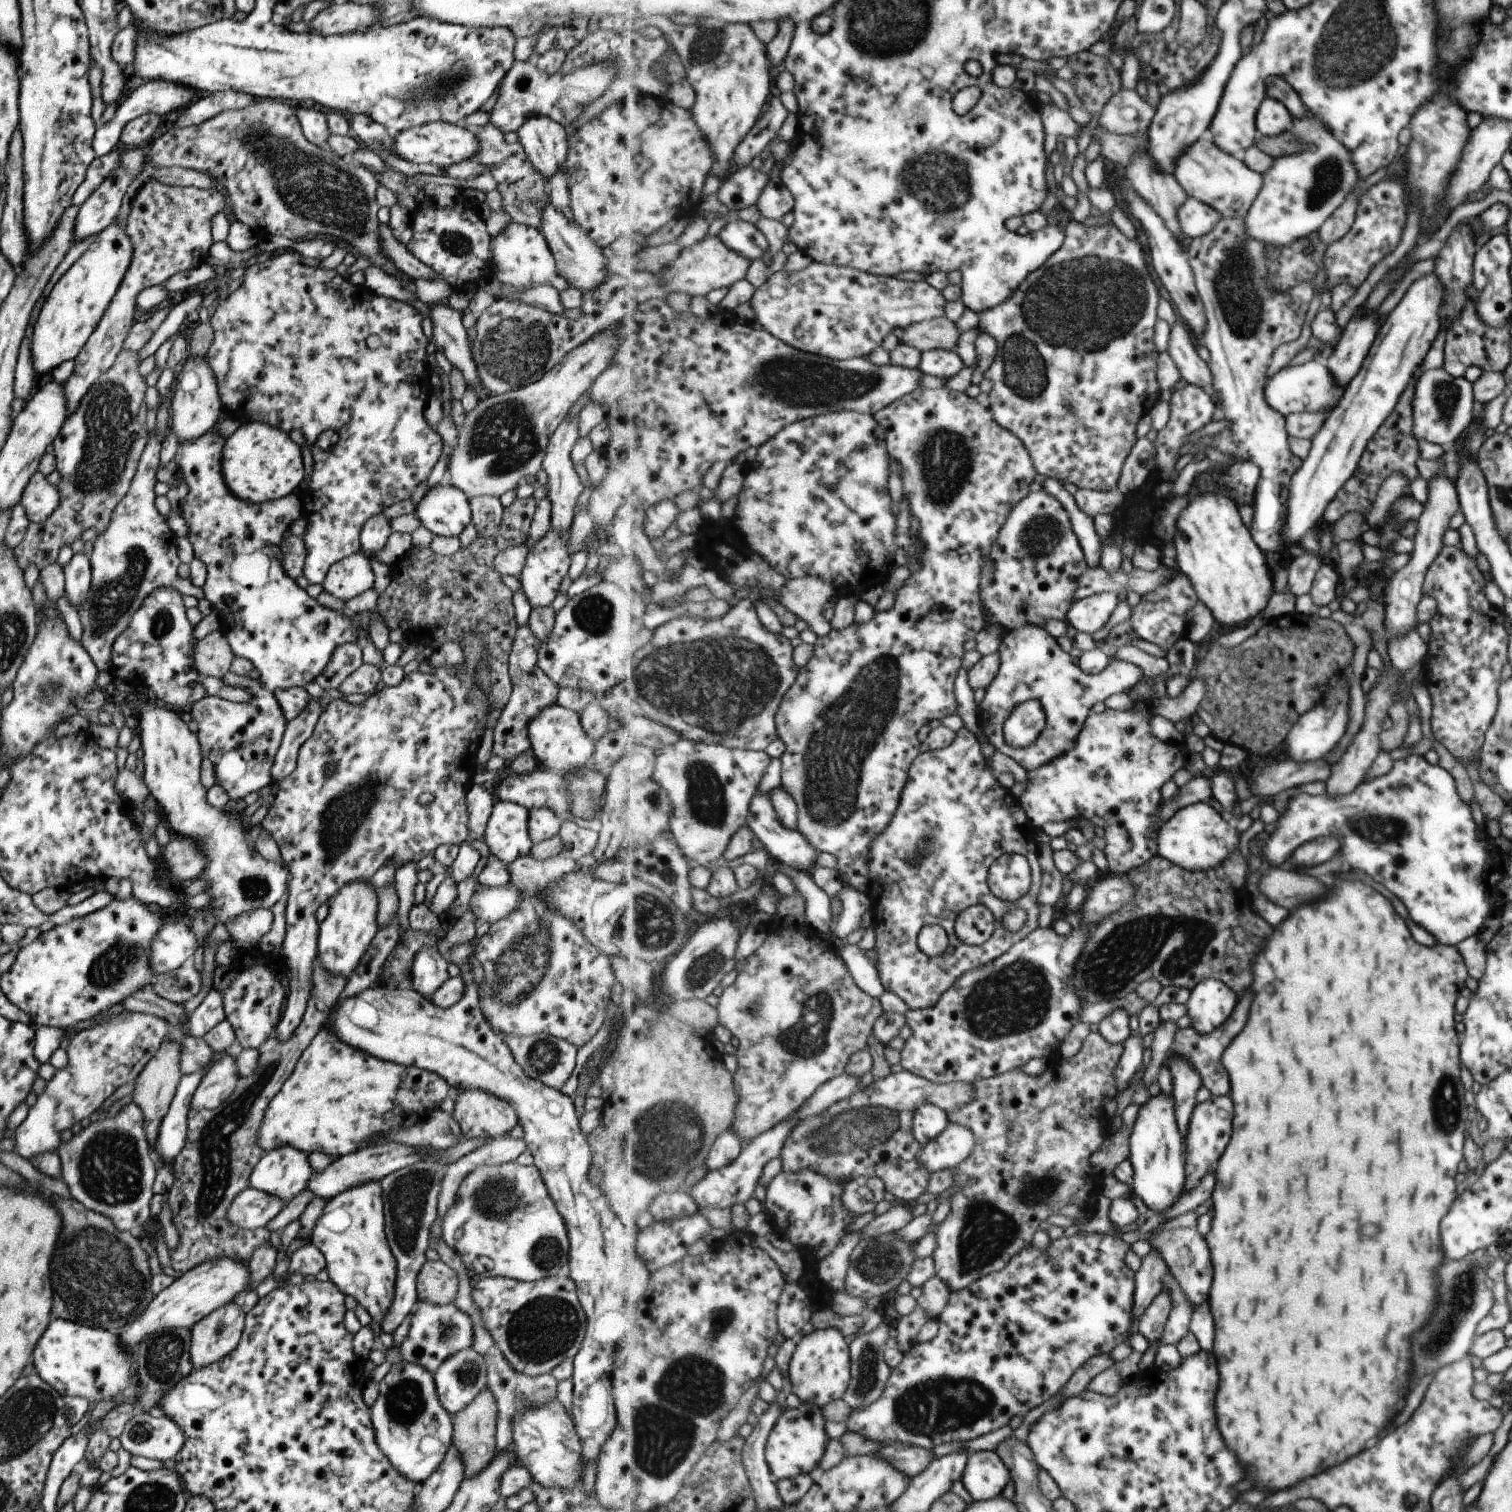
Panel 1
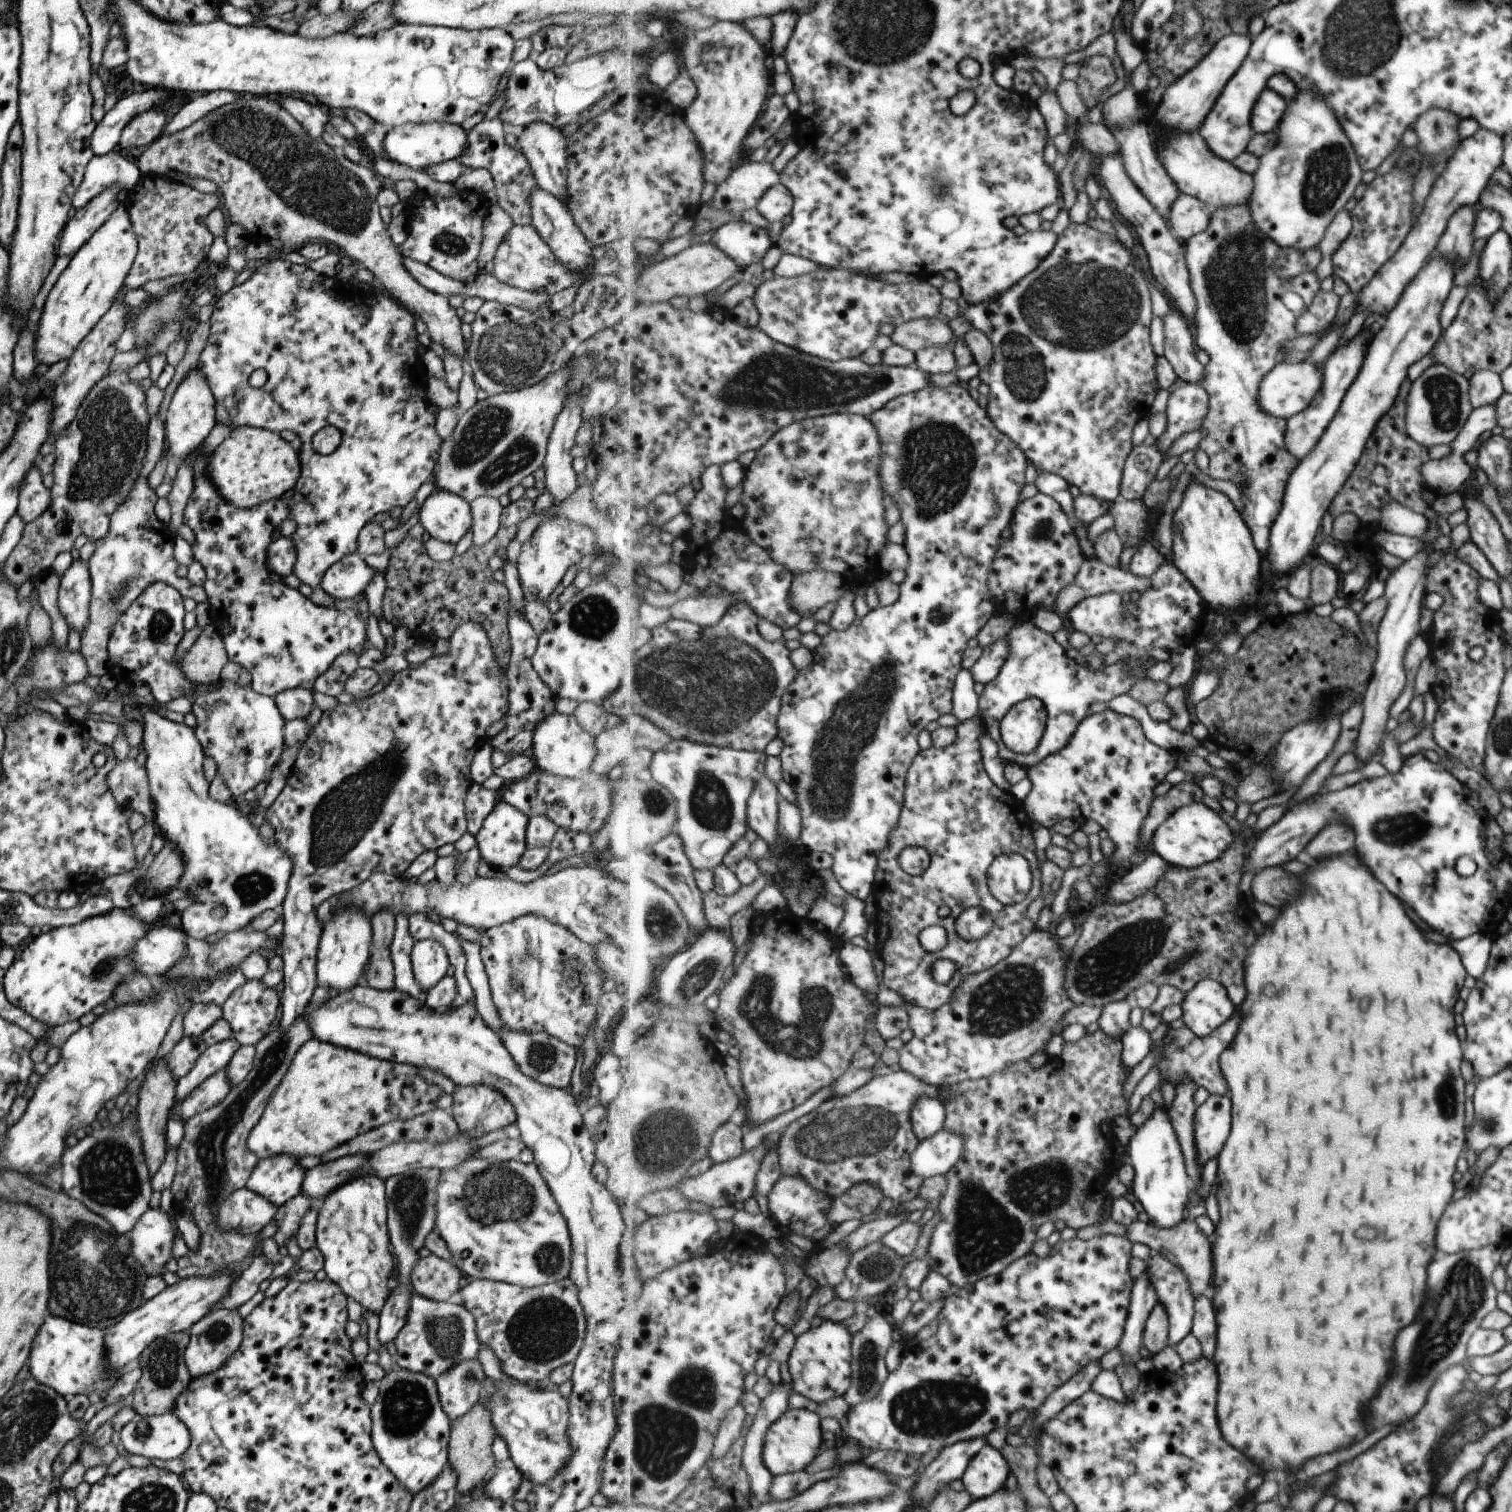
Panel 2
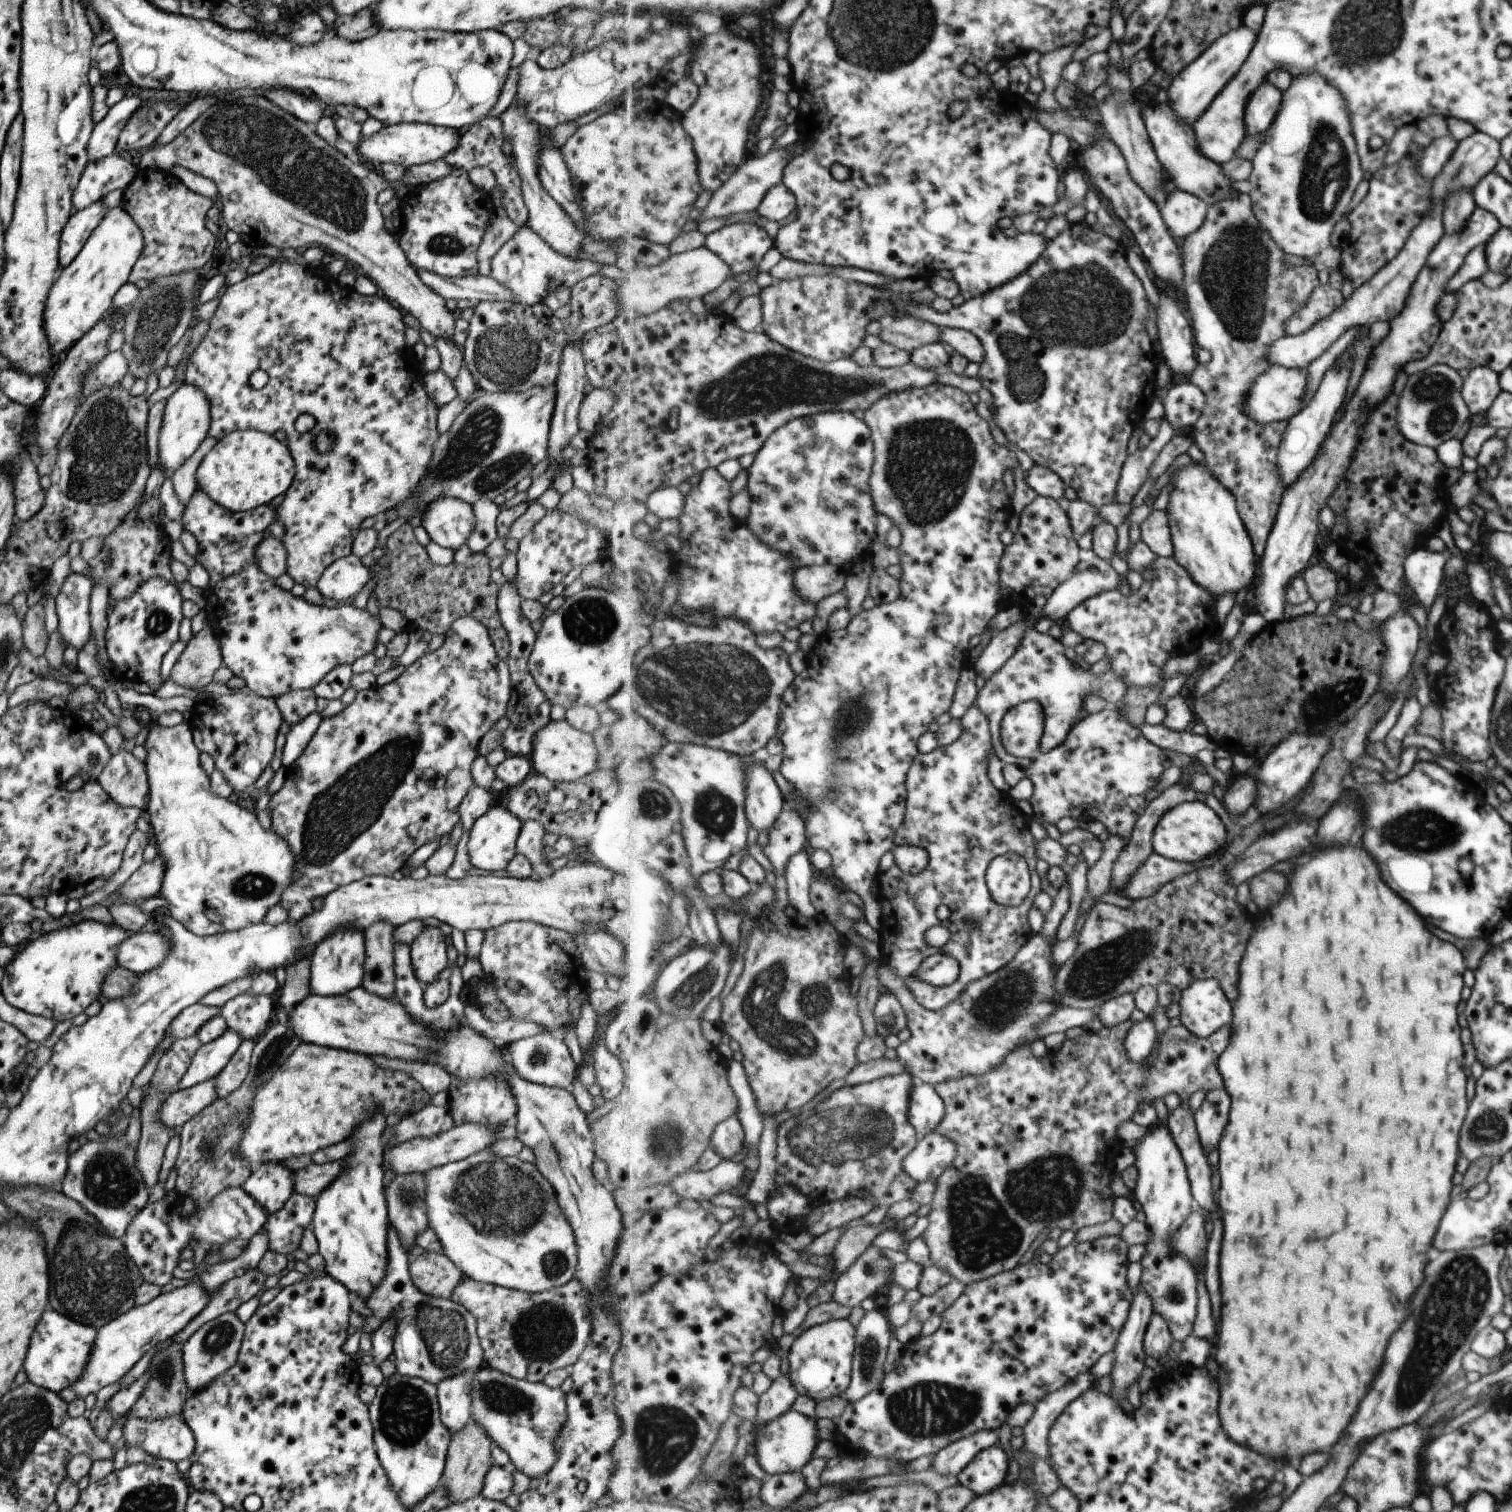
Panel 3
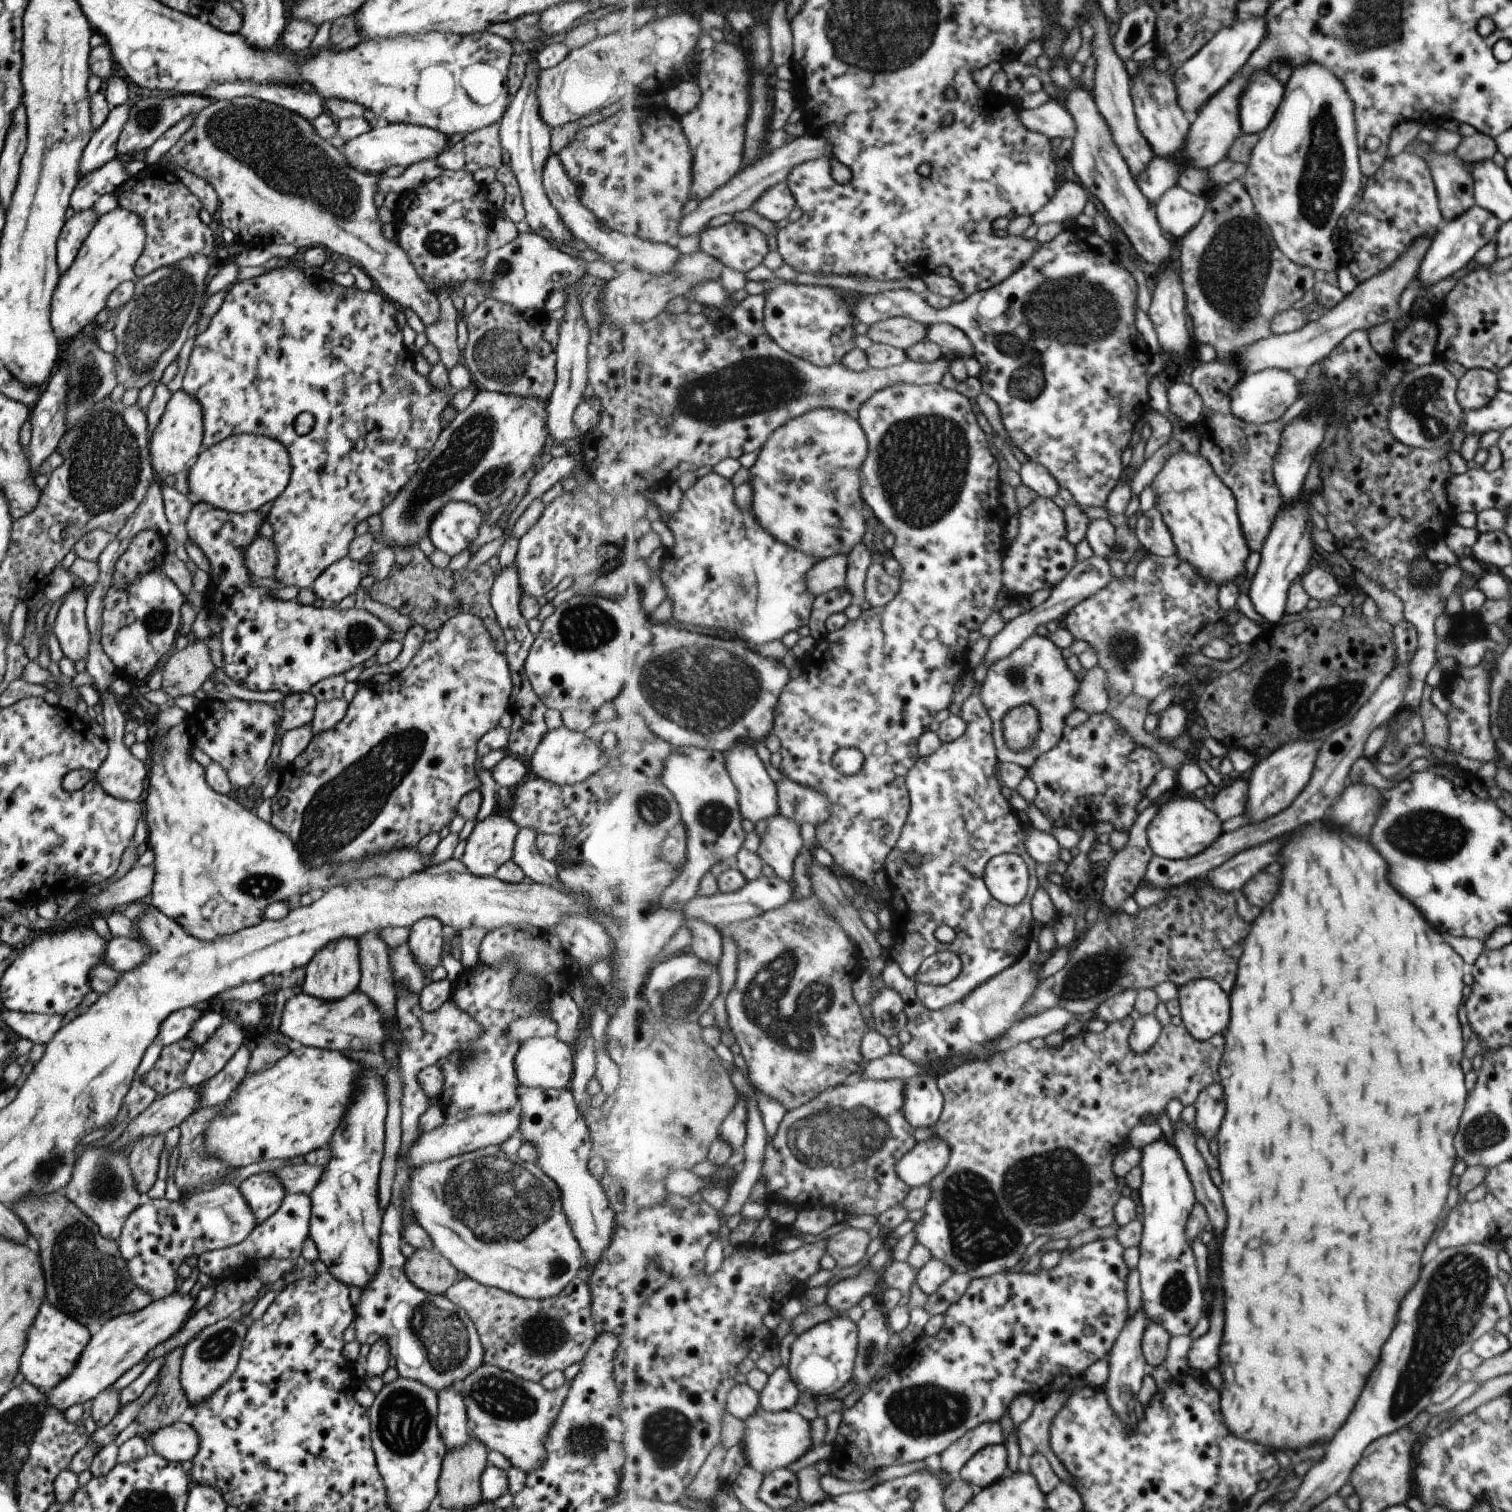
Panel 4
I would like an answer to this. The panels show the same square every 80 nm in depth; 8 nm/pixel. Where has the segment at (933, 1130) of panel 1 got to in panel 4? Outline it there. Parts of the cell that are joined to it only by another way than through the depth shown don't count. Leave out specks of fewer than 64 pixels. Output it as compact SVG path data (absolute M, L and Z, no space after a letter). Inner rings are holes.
M917 1075L907 1081L904 1111L914 1129L935 1127L944 1104L945 1097L938 1087L937 1078Z

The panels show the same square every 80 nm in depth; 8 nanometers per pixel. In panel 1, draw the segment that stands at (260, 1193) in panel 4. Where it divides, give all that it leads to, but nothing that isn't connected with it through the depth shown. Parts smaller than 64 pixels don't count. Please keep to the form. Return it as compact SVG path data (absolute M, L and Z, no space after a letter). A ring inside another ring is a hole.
M284 1145L267 1152L256 1162L248 1188L279 1198L284 1207L305 1189L312 1174L307 1155Z

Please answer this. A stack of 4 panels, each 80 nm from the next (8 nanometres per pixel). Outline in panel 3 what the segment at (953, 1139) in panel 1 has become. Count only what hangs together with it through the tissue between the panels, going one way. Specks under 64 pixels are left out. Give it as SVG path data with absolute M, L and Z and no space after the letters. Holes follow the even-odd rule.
M939 1132L919 1139L917 1148L904 1160L904 1169L918 1184L937 1181L954 1163L958 1155L957 1143Z

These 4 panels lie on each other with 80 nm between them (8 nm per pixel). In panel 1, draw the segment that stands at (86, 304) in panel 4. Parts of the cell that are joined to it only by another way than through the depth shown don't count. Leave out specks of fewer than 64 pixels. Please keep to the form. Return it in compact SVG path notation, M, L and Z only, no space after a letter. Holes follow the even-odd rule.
M114 219L97 232L89 248L73 261L45 297L29 338L31 366L37 378L49 374L61 362L77 356L119 288L133 256L131 242L124 227L119 224L121 222Z

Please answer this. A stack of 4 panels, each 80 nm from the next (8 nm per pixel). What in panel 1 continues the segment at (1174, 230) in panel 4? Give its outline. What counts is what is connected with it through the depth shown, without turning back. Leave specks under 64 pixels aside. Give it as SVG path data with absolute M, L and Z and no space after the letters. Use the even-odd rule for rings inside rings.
M1187 198L1187 202L1179 208L1179 222L1187 240L1209 234L1221 221L1222 215L1209 204L1197 198Z

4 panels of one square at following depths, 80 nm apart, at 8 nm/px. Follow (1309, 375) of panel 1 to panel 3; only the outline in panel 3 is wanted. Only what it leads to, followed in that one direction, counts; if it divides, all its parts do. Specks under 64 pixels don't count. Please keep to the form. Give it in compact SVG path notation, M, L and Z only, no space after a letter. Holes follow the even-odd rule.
M1273 365L1265 371L1258 379L1248 396L1246 411L1252 419L1262 423L1275 421L1288 421L1289 417L1299 412L1303 394L1305 394L1306 370L1300 368L1289 368L1285 365Z

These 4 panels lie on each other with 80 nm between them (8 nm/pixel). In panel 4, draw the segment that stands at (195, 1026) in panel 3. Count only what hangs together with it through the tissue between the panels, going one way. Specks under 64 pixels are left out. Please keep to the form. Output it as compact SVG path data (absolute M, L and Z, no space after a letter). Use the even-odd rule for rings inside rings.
M199 1006L185 1007L172 1012L160 1024L157 1043L164 1047L186 1038L192 1023L202 1014Z

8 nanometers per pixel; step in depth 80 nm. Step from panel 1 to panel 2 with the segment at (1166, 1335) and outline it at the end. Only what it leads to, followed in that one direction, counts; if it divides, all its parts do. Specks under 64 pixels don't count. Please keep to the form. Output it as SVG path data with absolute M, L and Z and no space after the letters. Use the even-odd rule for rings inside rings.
M1153 1251L1151 1258L1146 1263L1146 1271L1149 1272L1149 1278L1151 1278L1151 1282L1153 1282L1155 1290L1157 1290L1159 1303L1163 1304L1165 1310L1167 1310L1170 1321L1169 1345L1176 1347L1192 1333L1196 1312L1195 1306L1197 1304L1196 1295L1193 1294L1192 1290L1192 1283L1189 1282L1189 1276L1181 1270L1181 1266L1177 1266L1175 1262L1169 1262L1169 1258L1165 1258L1161 1252Z

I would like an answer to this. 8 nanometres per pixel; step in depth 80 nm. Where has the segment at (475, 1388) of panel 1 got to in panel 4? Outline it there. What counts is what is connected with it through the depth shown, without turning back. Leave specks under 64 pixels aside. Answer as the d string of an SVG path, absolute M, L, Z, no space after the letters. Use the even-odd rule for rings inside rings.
M456 1385L436 1392L436 1427L446 1446L446 1452L462 1447L468 1441L469 1430L465 1405Z

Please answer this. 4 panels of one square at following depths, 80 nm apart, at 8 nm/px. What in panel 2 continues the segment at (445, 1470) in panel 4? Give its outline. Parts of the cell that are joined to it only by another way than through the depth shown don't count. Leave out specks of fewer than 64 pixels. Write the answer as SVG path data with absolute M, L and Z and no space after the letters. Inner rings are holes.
M477 1401L469 1412L455 1422L450 1422L450 1436L446 1453L446 1465L455 1472L455 1492L457 1497L469 1494L471 1490L484 1484L495 1467L491 1444L494 1438L493 1426L489 1422L489 1410Z

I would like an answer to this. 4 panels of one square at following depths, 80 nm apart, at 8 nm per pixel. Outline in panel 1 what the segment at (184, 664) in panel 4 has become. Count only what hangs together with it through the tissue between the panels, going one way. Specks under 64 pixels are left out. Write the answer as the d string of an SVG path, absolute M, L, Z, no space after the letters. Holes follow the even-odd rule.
M213 630L195 642L191 658L197 674L205 678L222 678L229 671L234 656L223 634Z

